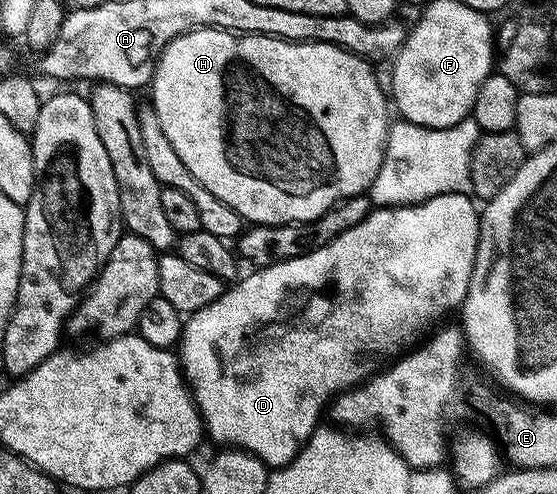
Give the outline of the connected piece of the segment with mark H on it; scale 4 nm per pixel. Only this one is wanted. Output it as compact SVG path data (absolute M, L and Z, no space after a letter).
M195 28L192 32L176 37L162 52L162 57L154 68L154 78L148 85L148 93L154 99L151 100L152 106L156 110L156 118L160 118L164 138L172 146L172 150L180 154L180 162L184 162L192 175L205 188L212 190L212 194L216 194L220 202L232 206L232 210L236 210L236 214L240 214L243 221L251 225L291 224L320 218L320 214L324 214L340 201L363 195L376 178L380 162L384 162L386 139L392 123L392 108L388 103L387 93L384 88L382 93L378 76L373 70L375 69L368 60L328 42L296 42L281 40L275 36L225 32L222 28Z

